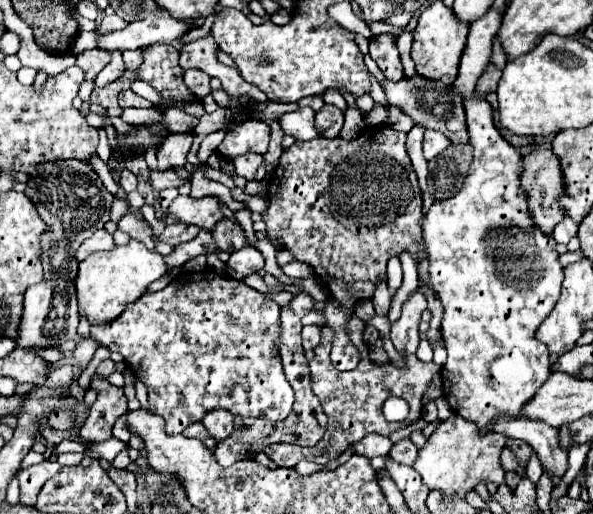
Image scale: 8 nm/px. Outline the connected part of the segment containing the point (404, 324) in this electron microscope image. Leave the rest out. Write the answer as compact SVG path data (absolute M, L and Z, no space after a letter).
M414 291L414 295L404 303L400 319L396 323L392 323L390 339L396 347L396 351L402 353L404 357L416 355L416 349L418 349L418 343L420 343L418 323L420 323L420 315L422 315L424 309L426 309L424 295Z

